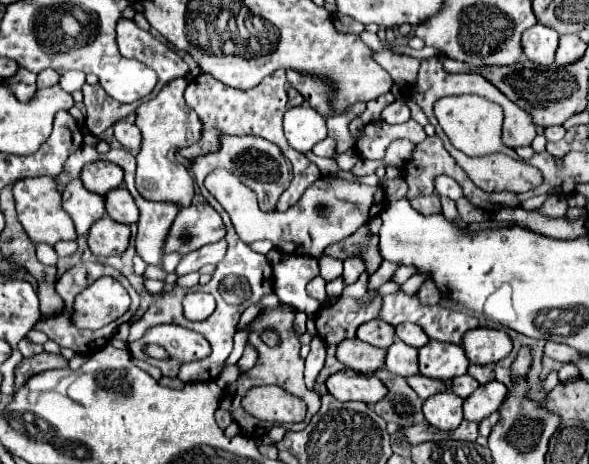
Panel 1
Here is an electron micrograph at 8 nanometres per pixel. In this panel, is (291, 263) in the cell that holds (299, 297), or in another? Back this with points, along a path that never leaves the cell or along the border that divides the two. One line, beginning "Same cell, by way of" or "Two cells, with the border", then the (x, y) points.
Same cell, by way of (294, 280)

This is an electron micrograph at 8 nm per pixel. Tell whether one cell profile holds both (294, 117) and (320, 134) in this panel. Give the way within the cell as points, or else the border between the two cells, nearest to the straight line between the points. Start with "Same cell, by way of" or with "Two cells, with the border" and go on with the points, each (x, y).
Same cell, by way of (310, 121)

